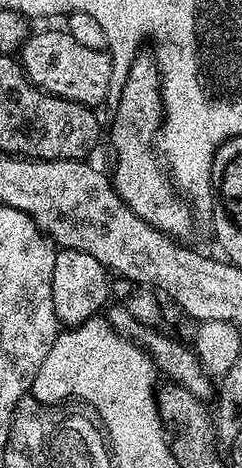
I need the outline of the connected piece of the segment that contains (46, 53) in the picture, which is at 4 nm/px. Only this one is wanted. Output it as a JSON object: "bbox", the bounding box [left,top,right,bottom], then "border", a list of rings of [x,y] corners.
{"bbox":[19,29,113,107],"border":[[[49,29],[46,33],[34,32],[25,38],[25,44],[19,50],[21,68],[30,83],[44,93],[97,107],[113,85],[112,57],[105,49],[92,49],[75,43],[69,33],[57,29]]]}

